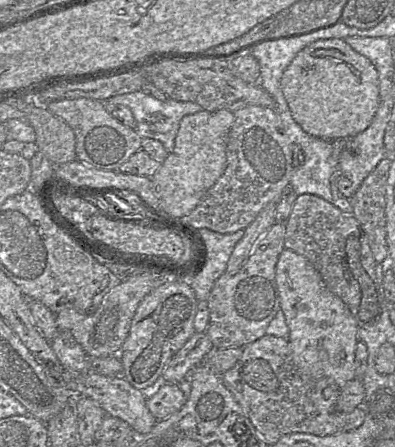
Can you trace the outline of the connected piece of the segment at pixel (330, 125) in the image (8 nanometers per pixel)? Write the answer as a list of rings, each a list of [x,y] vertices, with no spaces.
[[[343,39],[318,40],[301,50],[284,71],[281,89],[295,122],[309,135],[323,140],[349,140],[365,131],[377,112],[379,79],[372,63]]]

